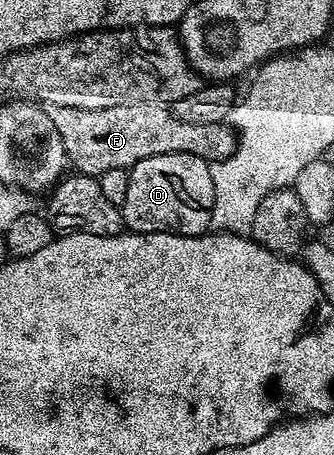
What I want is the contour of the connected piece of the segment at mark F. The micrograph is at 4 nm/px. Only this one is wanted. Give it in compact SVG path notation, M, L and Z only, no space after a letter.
M151 102L103 106L103 110L53 108L51 115L59 138L63 138L65 159L82 176L102 176L107 170L134 168L143 158L155 154L186 152L204 160L224 160L237 149L238 133L228 123L180 120L172 107Z

